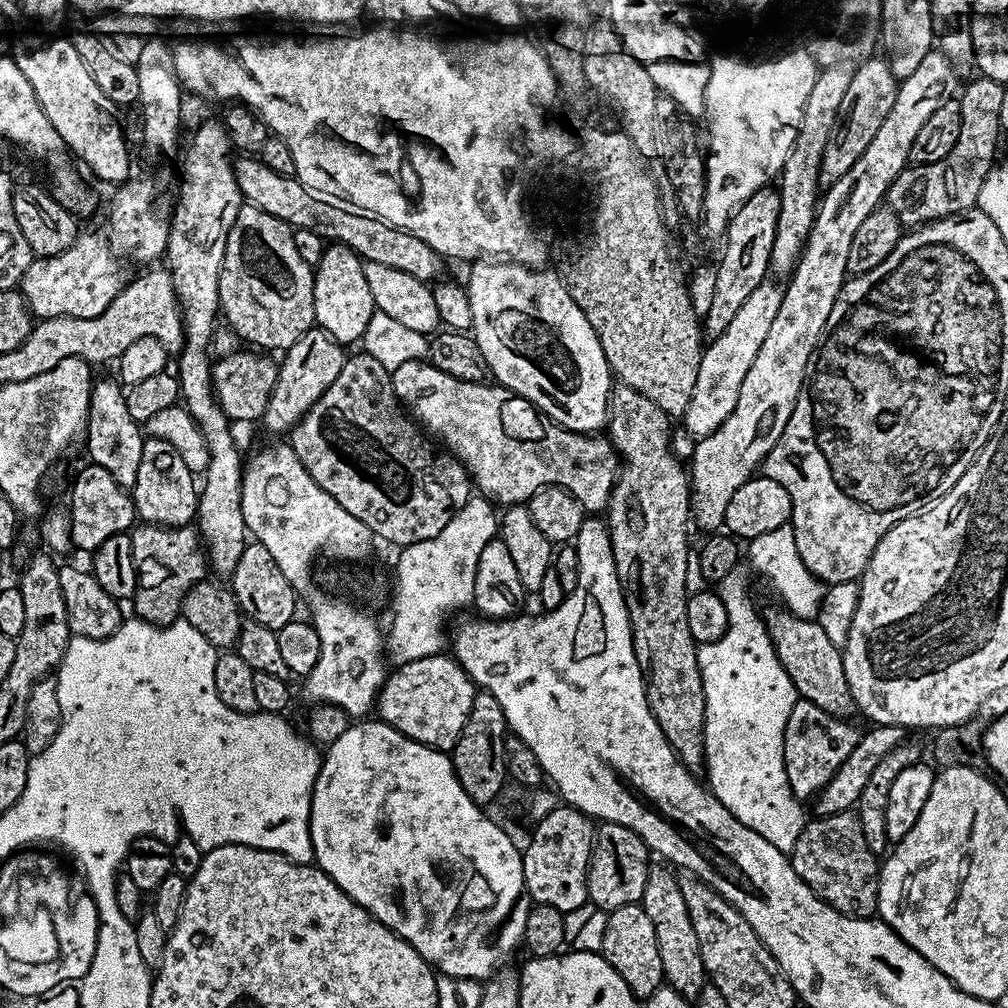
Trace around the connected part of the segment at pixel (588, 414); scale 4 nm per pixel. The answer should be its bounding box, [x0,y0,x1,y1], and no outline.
[466,262,614,434]

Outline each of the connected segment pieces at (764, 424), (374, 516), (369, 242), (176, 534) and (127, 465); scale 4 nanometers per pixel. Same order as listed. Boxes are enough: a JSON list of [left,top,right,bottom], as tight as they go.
[[690,50,958,534],[290,350,473,546],[234,155,442,282],[130,523,206,624],[88,379,146,489]]

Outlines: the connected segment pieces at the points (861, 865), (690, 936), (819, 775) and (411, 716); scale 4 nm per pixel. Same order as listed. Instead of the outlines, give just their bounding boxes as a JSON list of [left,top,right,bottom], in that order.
[[790,811,881,918],[639,867,708,1002],[784,699,861,802],[379,654,478,753]]

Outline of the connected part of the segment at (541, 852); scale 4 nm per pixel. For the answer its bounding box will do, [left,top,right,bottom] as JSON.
[523,806,594,914]

